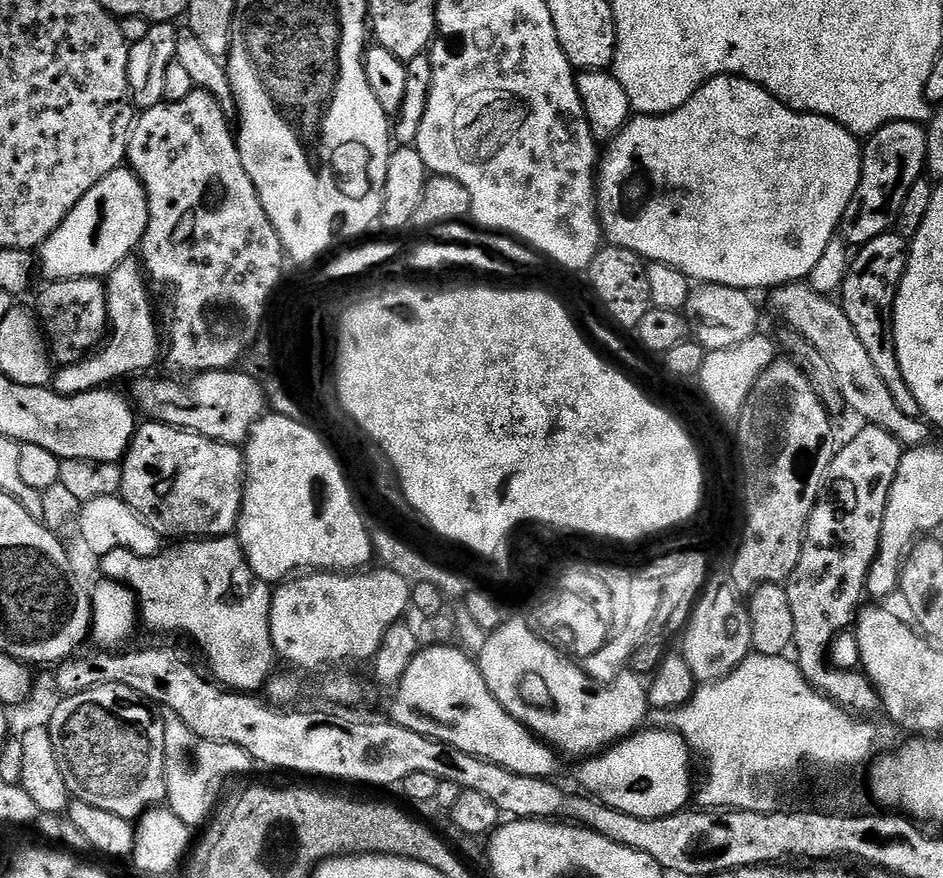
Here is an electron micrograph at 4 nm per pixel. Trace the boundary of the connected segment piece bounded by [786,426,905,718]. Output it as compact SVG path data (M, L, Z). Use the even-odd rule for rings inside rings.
M871 426L861 427L861 432L857 434L853 440L848 440L839 445L834 462L830 462L828 467L828 477L824 483L824 493L818 498L818 502L814 506L814 510L810 514L810 522L808 529L804 535L804 545L801 547L801 557L798 558L797 568L794 569L793 574L786 581L788 589L788 597L790 598L790 610L794 613L794 638L792 639L792 648L794 655L795 667L800 669L800 672L806 678L806 682L810 682L810 686L816 691L821 692L826 698L830 698L840 708L846 708L849 712L855 714L860 718L871 717L871 712L879 713L882 705L880 702L880 695L876 693L876 688L868 680L867 676L861 674L859 671L843 672L840 668L833 668L830 663L830 653L832 651L832 644L836 641L837 636L841 632L849 631L853 627L854 621L862 607L862 601L865 599L866 589L868 586L868 571L874 562L874 558L878 554L878 546L880 545L880 535L882 534L882 518L886 518L886 502L890 498L890 486L894 486L894 478L898 474L898 466L902 462L905 454L905 449L895 440L890 434L886 434L881 428L874 428Z

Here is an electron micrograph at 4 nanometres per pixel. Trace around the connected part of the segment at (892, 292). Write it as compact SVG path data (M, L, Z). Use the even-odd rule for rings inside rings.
M894 230L883 232L878 238L859 245L857 252L860 253L851 257L844 283L838 289L838 303L844 309L846 318L850 318L850 326L854 326L862 346L866 346L870 359L874 361L874 370L878 370L882 382L886 382L902 414L906 414L906 418L919 420L922 413L914 394L910 394L910 386L906 386L902 378L902 366L898 366L898 354L892 337L892 307L908 265L909 247L909 241Z

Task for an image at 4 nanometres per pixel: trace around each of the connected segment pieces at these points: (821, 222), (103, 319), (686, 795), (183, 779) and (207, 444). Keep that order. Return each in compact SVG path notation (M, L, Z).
M715 76L713 80L707 80L678 110L667 112L665 116L636 114L629 119L627 126L603 149L598 164L596 203L602 236L609 245L634 250L634 254L654 264L674 266L674 270L693 282L745 290L771 290L781 288L784 284L804 282L811 277L818 258L822 258L826 246L830 246L837 235L840 220L846 214L846 206L850 206L854 190L858 190L861 174L862 144L853 132L825 116L796 112L778 102L778 98L774 98L762 86L740 76Z
M100 278L53 280L40 296L38 319L57 365L76 364L105 339L108 327L108 290Z
M649 727L648 732L637 730L631 736L621 740L619 744L613 744L611 748L605 748L603 752L585 759L584 764L577 770L576 776L587 795L597 799L600 803L610 806L619 812L634 814L634 818L666 818L675 812L683 812L689 807L694 796L694 784L692 788L692 760L694 753L688 747L686 741L667 728Z
M165 711L163 717L166 734L164 763L168 773L166 804L189 830L196 830L211 814L212 807L216 804L216 791L219 790L224 776L244 776L254 768L254 761L250 754L246 754L246 750L233 744L211 744L208 740L201 740L195 745L196 765L191 768L188 765L188 747L194 744L192 732L184 725L182 718L178 718L178 714Z
M144 422L137 427L132 440L128 444L128 451L122 461L122 486L120 496L126 501L140 517L149 524L162 538L211 538L214 536L230 536L237 531L240 522L240 511L244 508L244 453L237 445L223 444L217 440L211 440L200 436L197 432L187 432L185 428L175 428L169 424L157 424Z

